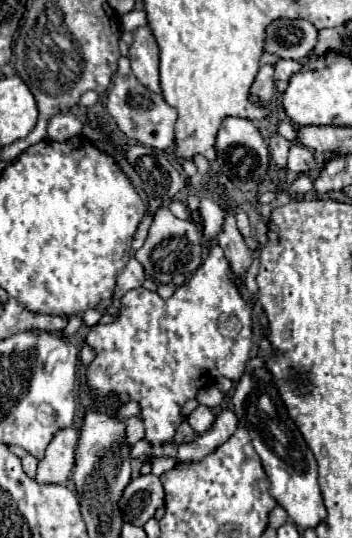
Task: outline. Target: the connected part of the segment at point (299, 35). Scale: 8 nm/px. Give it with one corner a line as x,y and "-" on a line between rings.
276,19
266,27
264,51
282,59
304,59
316,45
318,31
304,19

